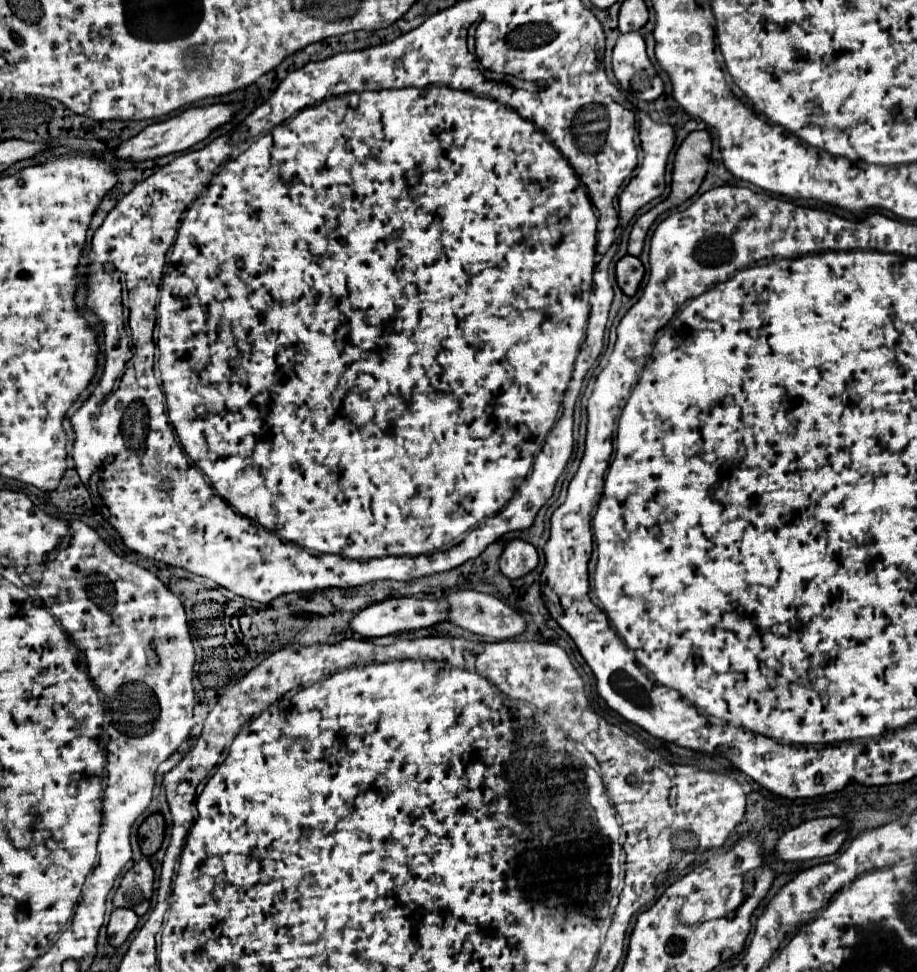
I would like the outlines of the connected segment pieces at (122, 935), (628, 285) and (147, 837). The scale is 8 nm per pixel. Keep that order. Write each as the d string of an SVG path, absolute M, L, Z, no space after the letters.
M115 908L111 912L111 918L109 918L109 924L107 924L107 940L111 946L121 946L129 934L135 930L139 918L133 910L129 908Z
M623 256L617 262L615 268L615 276L617 276L617 284L623 290L623 294L633 296L639 288L639 282L643 278L643 264L639 258L635 256Z
M161 814L147 816L145 822L139 826L139 846L145 856L151 856L159 850L163 842L163 830L165 830L165 820Z

